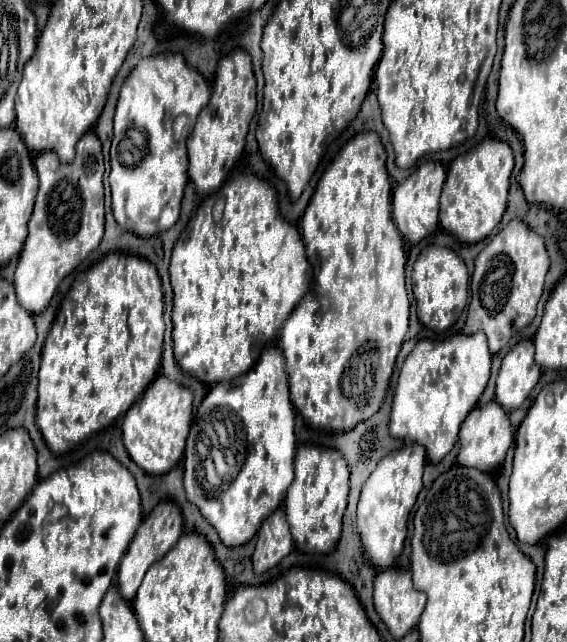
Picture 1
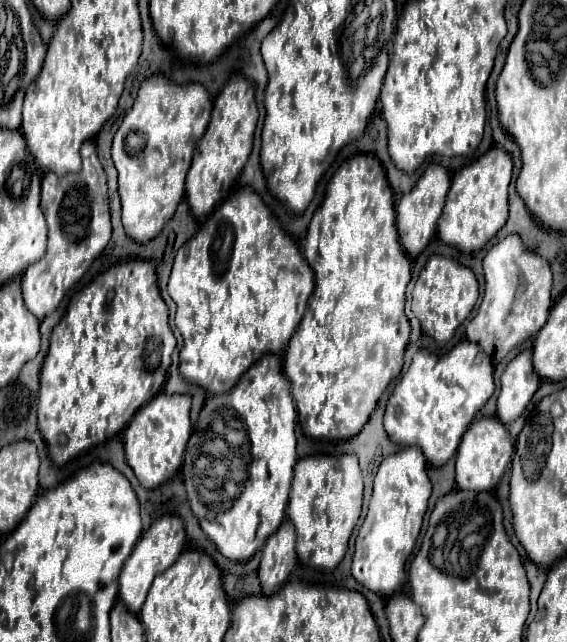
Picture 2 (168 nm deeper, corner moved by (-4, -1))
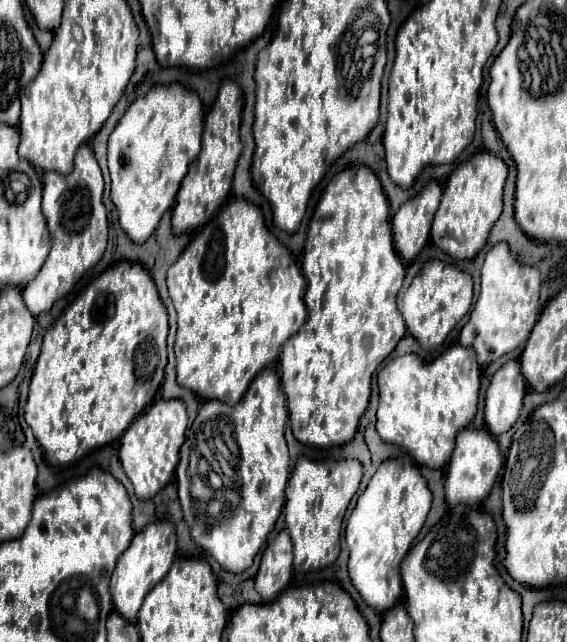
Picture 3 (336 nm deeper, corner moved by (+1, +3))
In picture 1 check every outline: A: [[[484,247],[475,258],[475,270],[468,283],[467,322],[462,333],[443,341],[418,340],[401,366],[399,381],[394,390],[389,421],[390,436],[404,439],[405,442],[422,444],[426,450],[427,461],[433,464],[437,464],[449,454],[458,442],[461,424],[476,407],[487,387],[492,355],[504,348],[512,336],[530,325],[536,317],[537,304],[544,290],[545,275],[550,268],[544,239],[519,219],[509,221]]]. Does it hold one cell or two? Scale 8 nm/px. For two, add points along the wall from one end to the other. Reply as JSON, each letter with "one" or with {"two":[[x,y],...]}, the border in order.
{"A":{"two":[[462,333],[469,334],[481,330],[486,336],[488,350],[491,355]]}}

